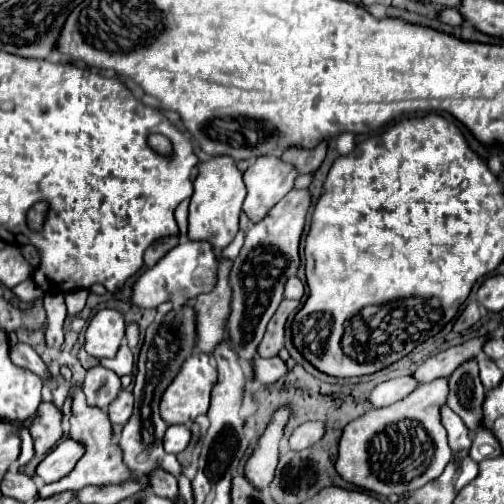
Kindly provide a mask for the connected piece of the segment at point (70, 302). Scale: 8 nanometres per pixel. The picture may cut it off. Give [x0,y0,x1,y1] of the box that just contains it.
[65,290,89,318]

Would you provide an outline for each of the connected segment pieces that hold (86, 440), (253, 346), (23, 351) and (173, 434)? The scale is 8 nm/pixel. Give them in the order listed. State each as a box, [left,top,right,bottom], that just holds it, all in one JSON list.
[[41,390,137,498],[227,190,311,360],[11,344,47,378],[163,424,191,454]]

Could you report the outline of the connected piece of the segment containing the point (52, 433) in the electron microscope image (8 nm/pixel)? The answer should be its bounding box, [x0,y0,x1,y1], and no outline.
[29,402,61,456]

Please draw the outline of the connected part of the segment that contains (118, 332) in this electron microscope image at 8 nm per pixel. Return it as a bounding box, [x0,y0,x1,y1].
[85,310,125,358]

